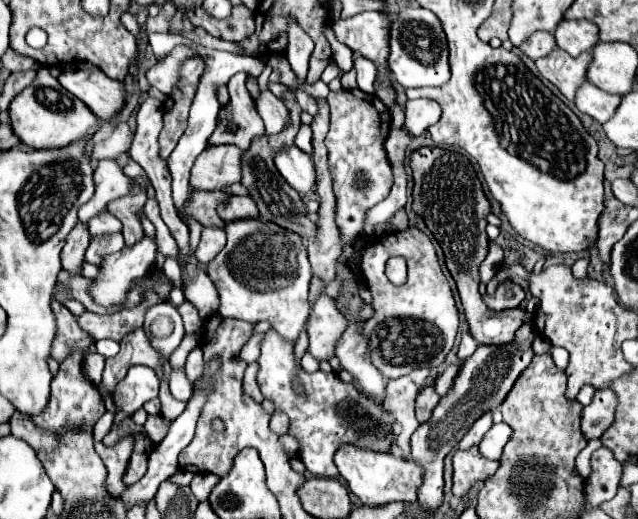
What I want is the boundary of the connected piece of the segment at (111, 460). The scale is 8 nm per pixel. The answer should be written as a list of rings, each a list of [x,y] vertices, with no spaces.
[[[131,437],[117,441],[113,447],[105,447],[103,443],[95,443],[95,451],[107,467],[105,489],[111,495],[117,495],[117,493],[121,493],[121,489],[125,489],[123,475],[125,475],[125,465],[129,463],[129,457],[131,457],[131,447],[133,447]]]

